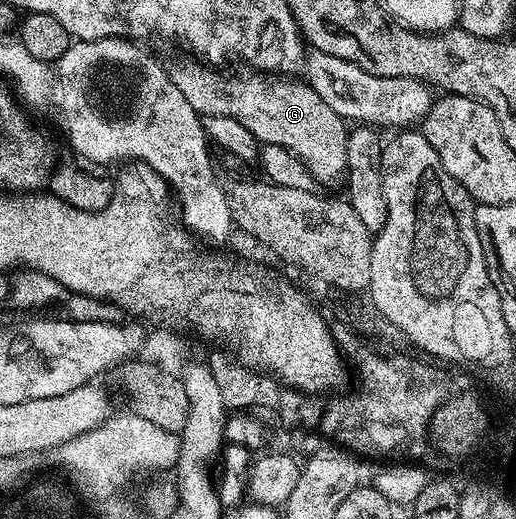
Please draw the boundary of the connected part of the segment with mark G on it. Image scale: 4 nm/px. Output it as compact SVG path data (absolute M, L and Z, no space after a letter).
M195 61L188 62L185 66L171 67L170 73L174 84L178 88L178 92L182 92L182 96L186 96L186 100L190 103L190 108L194 108L196 113L201 116L207 116L213 114L214 116L230 116L234 120L238 120L238 124L242 124L252 133L253 138L256 139L257 143L263 144L264 146L281 146L283 150L288 151L289 154L298 159L298 161L306 167L306 169L312 173L313 179L317 183L320 182L336 182L345 177L346 174L346 140L348 139L348 131L350 129L349 123L344 121L342 116L338 116L338 112L334 112L334 108L330 108L330 104L326 104L326 100L322 100L322 96L318 96L318 92L314 92L314 88L310 88L307 83L303 81L292 82L296 80L289 80L284 76L263 76L259 73L251 73L250 78L228 78L224 79L222 75L215 74L213 67L208 64L197 64Z

